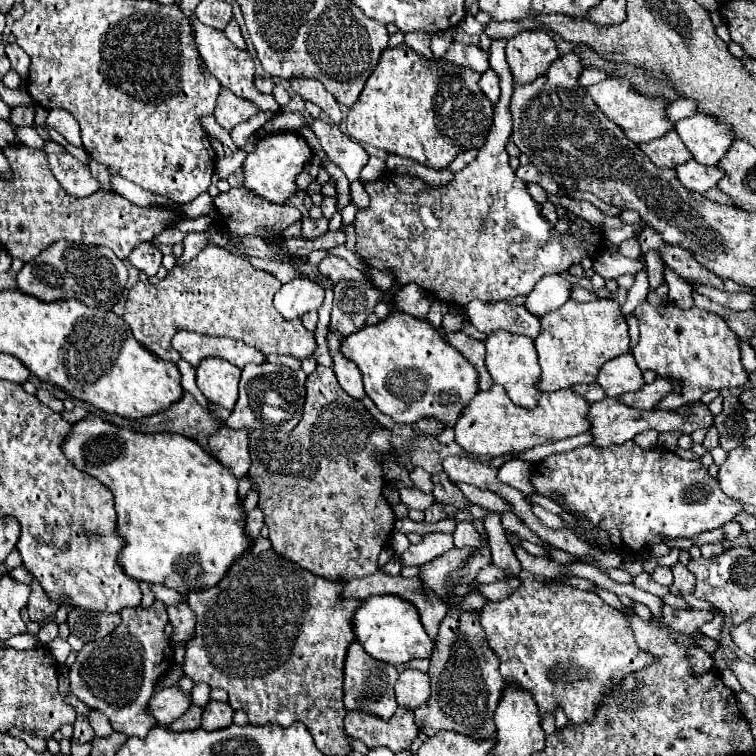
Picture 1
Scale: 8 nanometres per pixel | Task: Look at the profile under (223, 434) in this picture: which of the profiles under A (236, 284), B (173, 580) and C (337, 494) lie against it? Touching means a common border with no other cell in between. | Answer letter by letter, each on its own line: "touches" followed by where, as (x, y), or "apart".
A: apart
B: touches (222, 464)
C: touches (249, 454)

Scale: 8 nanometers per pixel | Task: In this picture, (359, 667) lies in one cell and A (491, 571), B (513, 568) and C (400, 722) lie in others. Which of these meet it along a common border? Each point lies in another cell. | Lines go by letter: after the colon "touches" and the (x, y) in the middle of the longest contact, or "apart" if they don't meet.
A: apart
B: apart
C: touches (373, 713)

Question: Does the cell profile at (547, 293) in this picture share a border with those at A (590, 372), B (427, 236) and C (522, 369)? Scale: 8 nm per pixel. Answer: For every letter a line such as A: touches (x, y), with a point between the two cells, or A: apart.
A: touches (556, 308)
B: touches (541, 278)
C: apart

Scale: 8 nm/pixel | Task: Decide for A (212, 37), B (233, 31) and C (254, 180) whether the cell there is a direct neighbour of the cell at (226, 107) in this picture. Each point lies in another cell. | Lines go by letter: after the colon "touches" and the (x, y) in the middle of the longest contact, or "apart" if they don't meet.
A: touches (241, 97)
B: apart
C: apart

